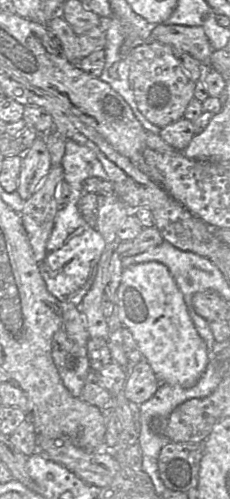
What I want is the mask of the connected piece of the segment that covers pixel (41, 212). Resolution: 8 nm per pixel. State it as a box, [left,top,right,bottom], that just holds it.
[20,166,63,263]

